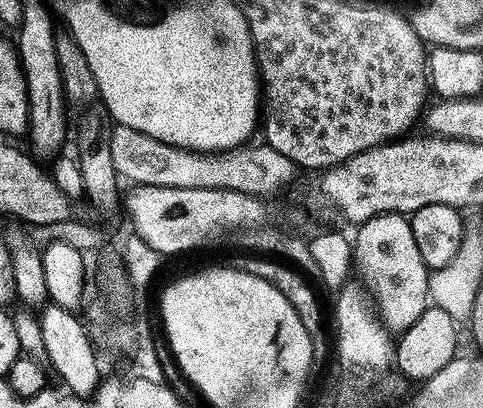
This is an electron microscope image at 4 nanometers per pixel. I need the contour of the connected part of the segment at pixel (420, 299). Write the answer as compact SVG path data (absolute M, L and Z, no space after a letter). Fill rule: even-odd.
M381 213L360 223L354 230L354 271L359 271L358 279L375 300L375 309L388 332L401 334L409 330L409 326L413 326L429 306L429 269L425 258L421 258L410 219L401 213Z

